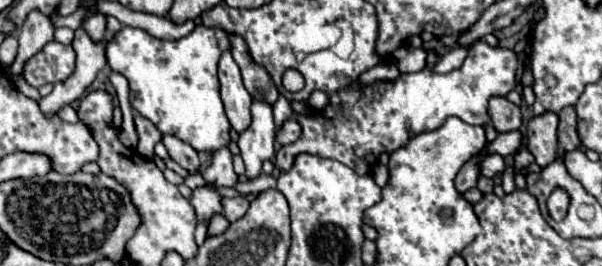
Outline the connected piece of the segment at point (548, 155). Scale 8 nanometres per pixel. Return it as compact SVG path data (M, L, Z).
M544 113L528 123L528 151L544 169L558 157L558 115Z

